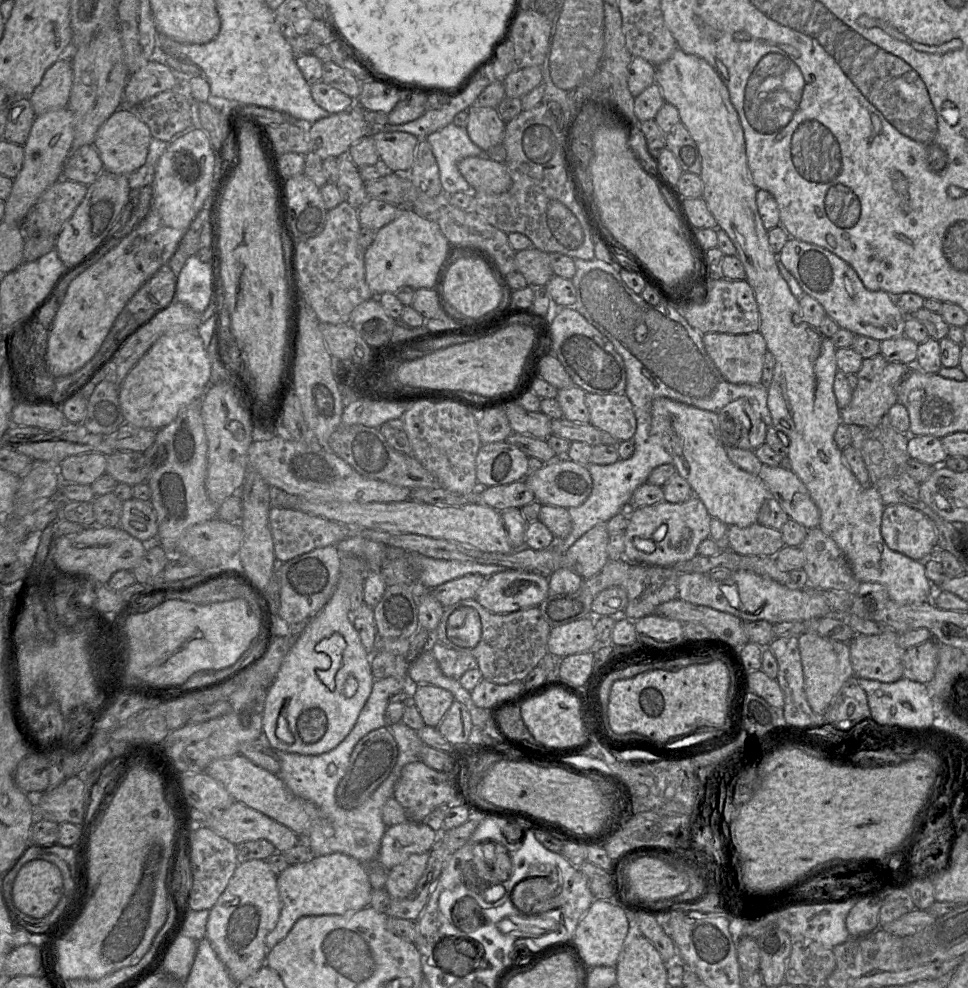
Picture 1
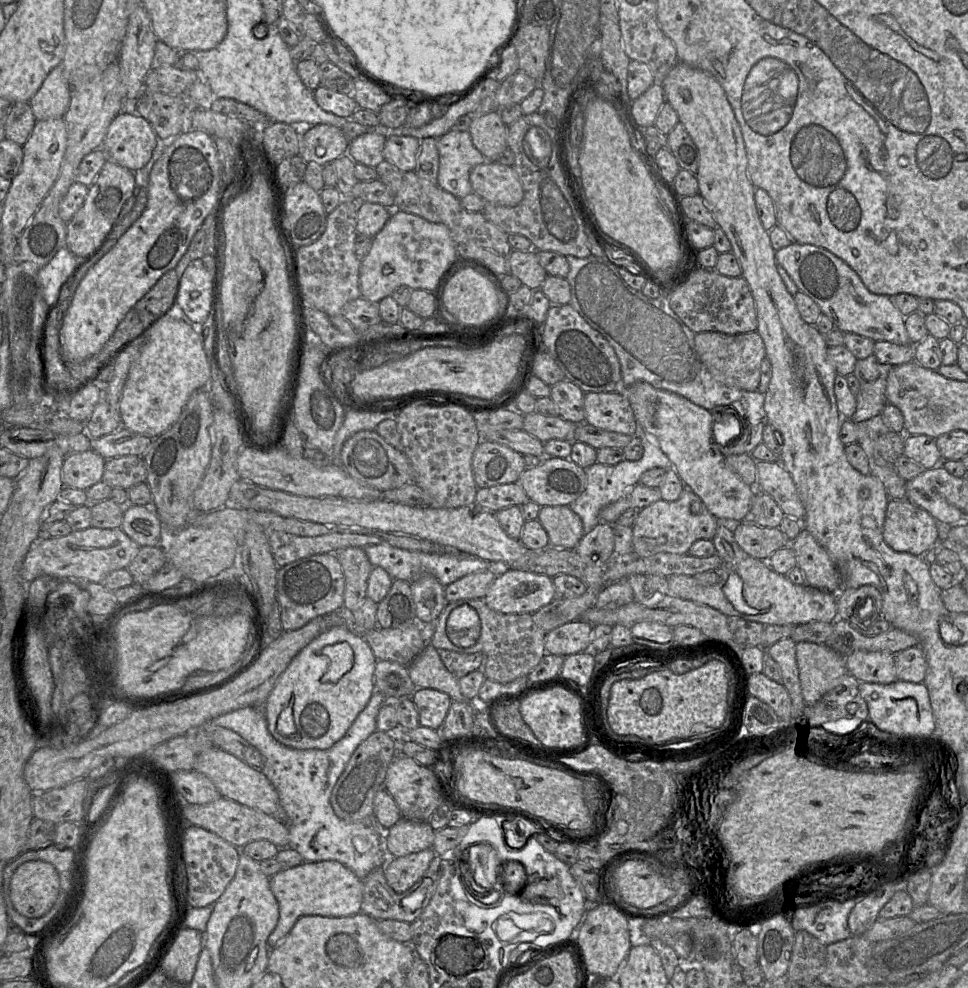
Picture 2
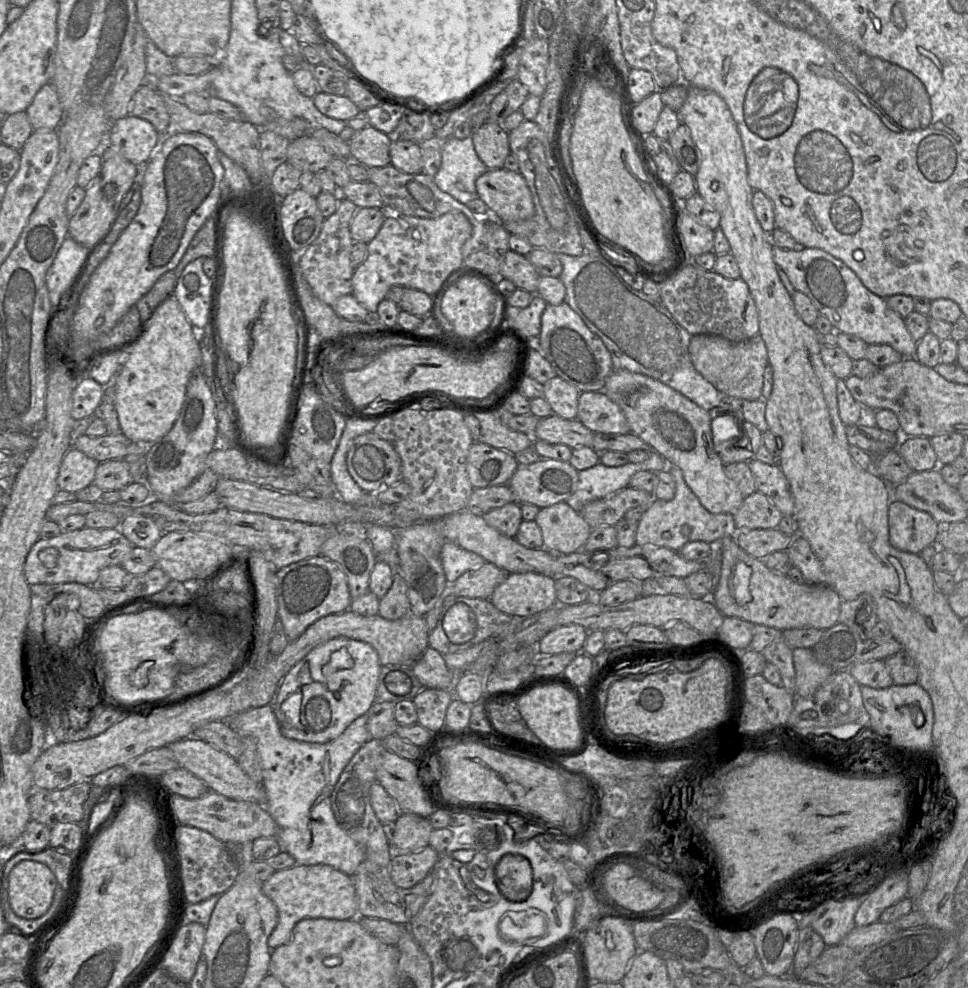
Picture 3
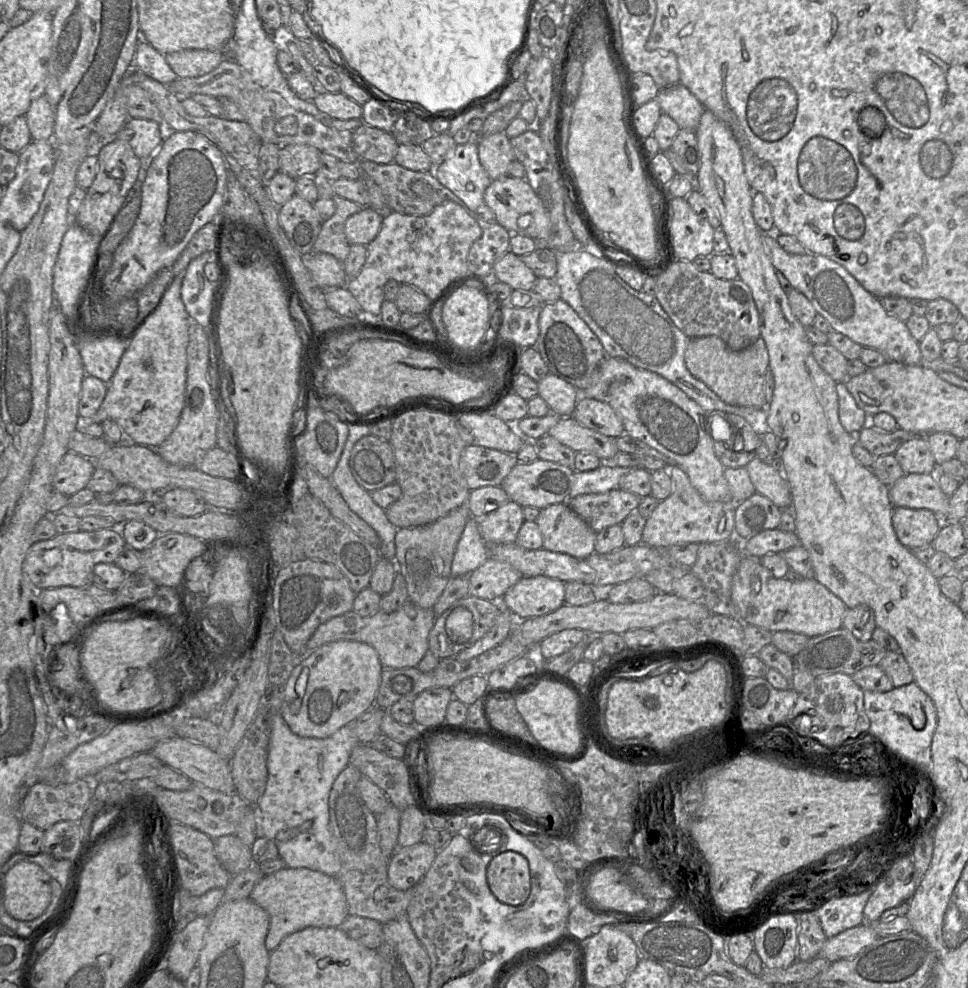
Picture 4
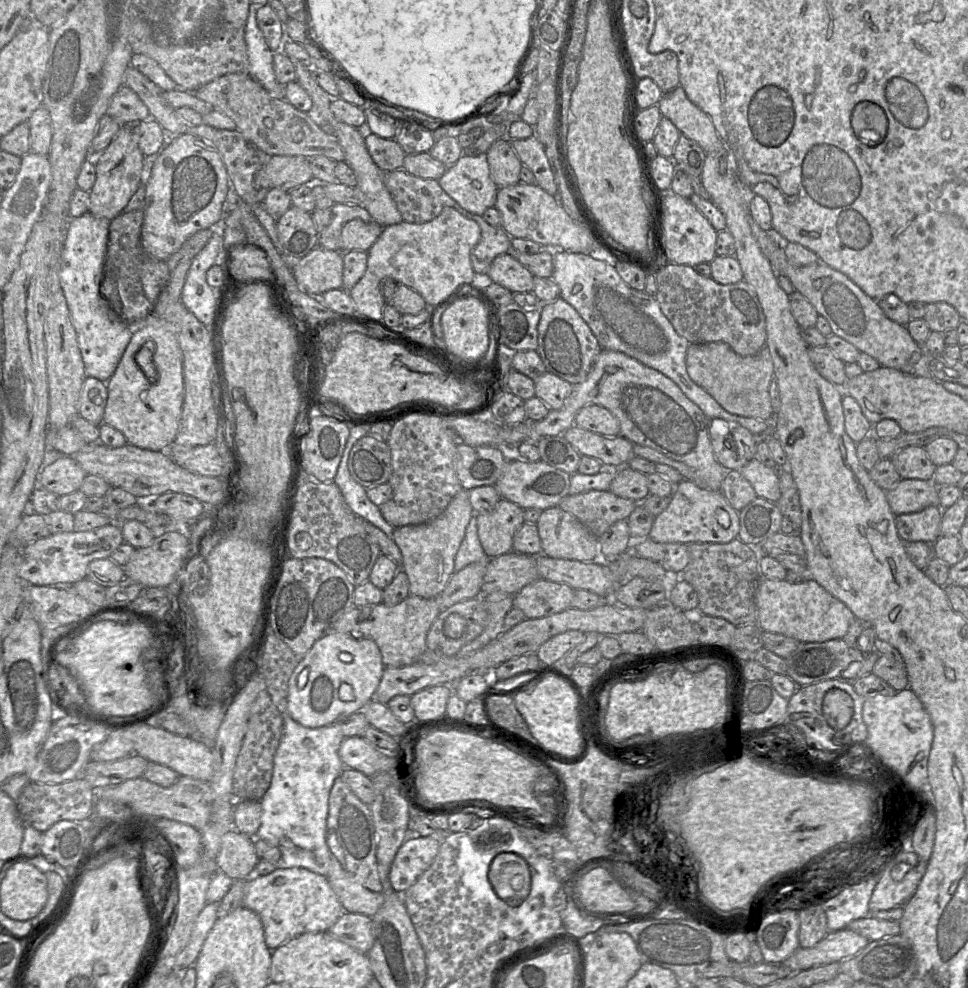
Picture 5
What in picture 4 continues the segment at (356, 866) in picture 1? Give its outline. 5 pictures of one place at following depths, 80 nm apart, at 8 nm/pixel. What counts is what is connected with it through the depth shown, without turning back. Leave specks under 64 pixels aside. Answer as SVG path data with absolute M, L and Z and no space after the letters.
M285 867L264 876L249 898L269 915L270 925L265 940L269 952L274 951L292 933L308 927L339 927L349 916L346 897L337 878L308 868Z

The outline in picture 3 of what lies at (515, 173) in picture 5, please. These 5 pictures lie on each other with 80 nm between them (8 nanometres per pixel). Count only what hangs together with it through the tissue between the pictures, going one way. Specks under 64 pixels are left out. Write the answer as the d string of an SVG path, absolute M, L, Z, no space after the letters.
M487 121L474 130L472 135L475 151L488 169L500 169L511 153L509 132L498 122Z

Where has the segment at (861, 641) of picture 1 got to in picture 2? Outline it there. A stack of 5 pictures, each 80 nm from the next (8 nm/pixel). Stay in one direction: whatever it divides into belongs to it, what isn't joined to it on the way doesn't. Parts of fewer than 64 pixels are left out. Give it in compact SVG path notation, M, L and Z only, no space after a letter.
M855 651L846 658L846 668L858 681L889 684L898 680L894 654L888 651Z

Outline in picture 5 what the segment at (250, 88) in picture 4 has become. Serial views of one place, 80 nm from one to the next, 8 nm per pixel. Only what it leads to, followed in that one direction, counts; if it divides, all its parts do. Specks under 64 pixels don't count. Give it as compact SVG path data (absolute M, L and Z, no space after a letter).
M248 72L216 78L196 89L195 95L232 119L243 136L267 156L324 155L336 162L345 161L337 139L321 128L314 115L298 110L284 97L273 96Z

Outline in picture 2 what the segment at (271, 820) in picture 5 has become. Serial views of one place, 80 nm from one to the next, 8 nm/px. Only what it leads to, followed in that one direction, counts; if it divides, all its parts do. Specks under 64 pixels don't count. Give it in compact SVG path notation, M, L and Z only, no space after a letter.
M380 691L373 692L368 704L353 721L344 736L328 749L296 749L278 742L270 733L267 726L263 707L244 707L211 720L210 725L218 725L233 730L250 744L256 747L264 757L262 772L276 789L280 803L285 813L286 825L289 829L289 846L303 857L304 862L336 860L360 879L365 878L374 868L385 867L390 859L384 847L383 840L373 826L360 823L346 822L333 811L330 803L332 790L340 775L346 768L353 752L358 745L377 730L376 719L380 706L386 696Z

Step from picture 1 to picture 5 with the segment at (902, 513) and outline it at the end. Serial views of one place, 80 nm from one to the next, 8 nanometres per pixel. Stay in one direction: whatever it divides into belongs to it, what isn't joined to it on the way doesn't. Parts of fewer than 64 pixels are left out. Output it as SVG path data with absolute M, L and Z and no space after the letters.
M938 505L895 516L895 526L904 542L934 543L940 536L942 509Z

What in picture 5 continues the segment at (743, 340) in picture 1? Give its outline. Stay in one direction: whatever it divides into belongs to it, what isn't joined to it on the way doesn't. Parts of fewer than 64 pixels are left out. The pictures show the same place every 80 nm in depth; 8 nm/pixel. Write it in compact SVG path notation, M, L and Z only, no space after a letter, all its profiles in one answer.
M721 341L689 343L685 363L690 378L705 389L727 412L770 422L773 419L769 385L774 368L766 345L755 355L741 356Z

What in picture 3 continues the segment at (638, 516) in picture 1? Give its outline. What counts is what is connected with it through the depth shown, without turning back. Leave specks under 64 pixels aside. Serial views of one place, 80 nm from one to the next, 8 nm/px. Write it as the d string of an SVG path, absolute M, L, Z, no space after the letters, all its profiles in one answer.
M668 465L667 469L675 481L675 496L670 501L655 498L651 500L649 508L638 521L636 544L655 545L678 552L685 544L690 542L703 541L711 545L717 545L725 536L735 537L738 531L733 515L710 513L687 486L681 469L675 465Z

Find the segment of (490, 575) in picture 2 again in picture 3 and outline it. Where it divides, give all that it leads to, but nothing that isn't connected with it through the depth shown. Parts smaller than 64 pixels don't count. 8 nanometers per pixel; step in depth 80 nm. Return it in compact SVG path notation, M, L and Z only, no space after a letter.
M486 562L481 568L465 572L451 585L451 595L476 599L490 599L495 588L507 575L505 570Z

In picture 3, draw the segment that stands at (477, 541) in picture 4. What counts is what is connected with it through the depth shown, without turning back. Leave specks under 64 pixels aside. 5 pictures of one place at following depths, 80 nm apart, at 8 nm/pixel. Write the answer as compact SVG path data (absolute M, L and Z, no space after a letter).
M449 541L444 543L440 558L449 584L453 584L465 572L479 569L486 563L480 555Z

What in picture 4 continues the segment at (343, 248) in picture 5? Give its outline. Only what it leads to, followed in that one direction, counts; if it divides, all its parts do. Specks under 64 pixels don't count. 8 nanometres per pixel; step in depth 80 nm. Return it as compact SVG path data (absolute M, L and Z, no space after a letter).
M367 206L351 215L345 222L345 235L348 242L351 245L367 246L378 235L384 214Z

